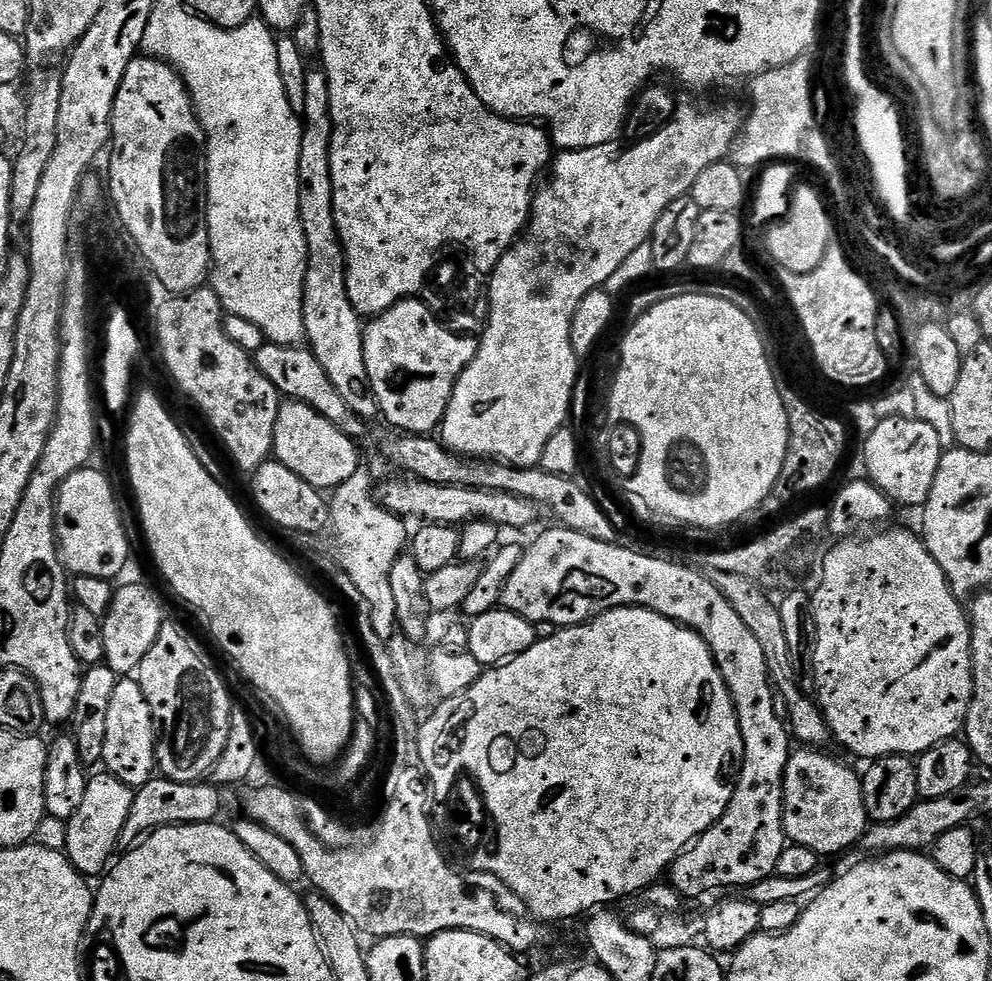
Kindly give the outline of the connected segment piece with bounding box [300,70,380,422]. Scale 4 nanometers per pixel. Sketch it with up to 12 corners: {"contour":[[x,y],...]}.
{"contour":[[328,75],[304,84],[307,347],[365,422],[380,407],[334,222]]}

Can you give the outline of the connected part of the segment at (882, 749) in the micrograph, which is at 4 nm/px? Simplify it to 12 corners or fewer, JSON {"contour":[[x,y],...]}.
{"contour":[[844,538],[812,600],[856,756],[959,737],[972,625],[923,539]]}

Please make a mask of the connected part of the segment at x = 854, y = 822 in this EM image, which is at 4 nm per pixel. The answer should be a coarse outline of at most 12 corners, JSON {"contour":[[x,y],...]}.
{"contour":[[793,751],[784,834],[821,857],[870,827],[861,773]]}

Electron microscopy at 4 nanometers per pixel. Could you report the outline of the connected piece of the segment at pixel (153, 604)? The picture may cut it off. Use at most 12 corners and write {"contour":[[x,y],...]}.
{"contour":[[124,584],[102,618],[104,663],[128,678],[166,623],[152,588]]}

